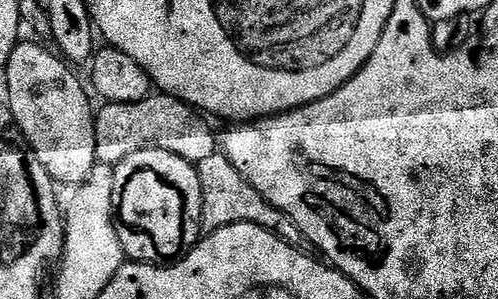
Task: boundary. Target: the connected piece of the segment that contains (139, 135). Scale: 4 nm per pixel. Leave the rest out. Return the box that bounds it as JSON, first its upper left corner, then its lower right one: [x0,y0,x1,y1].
[95,94,219,166]

